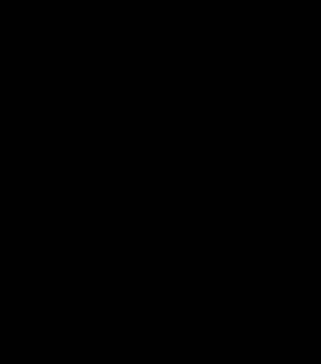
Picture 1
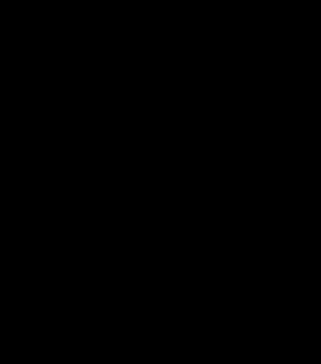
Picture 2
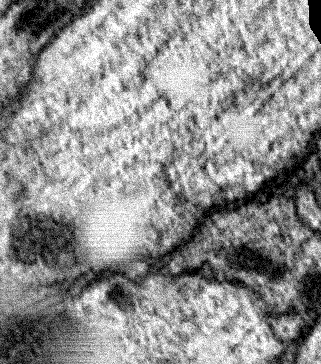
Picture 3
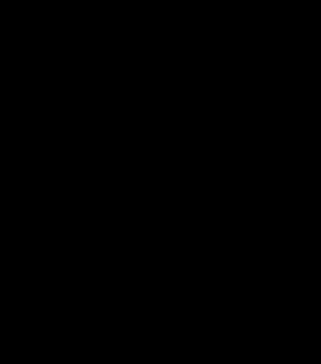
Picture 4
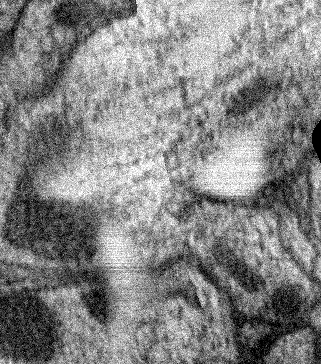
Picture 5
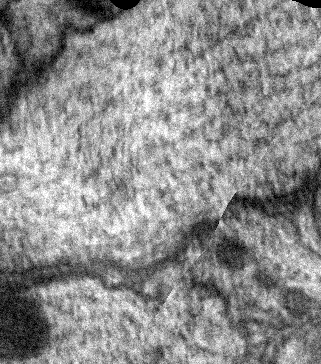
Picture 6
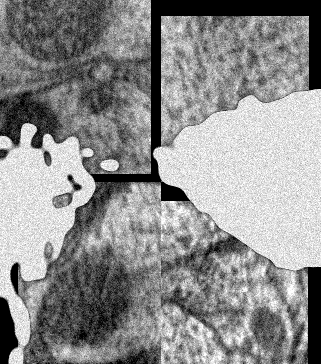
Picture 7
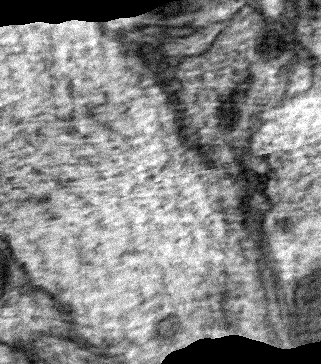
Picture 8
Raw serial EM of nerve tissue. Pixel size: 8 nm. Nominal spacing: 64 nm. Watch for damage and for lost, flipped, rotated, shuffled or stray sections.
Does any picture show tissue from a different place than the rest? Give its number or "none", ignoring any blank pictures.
none

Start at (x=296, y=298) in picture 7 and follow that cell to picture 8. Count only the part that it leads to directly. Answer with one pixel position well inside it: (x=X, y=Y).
(x=198, y=43)

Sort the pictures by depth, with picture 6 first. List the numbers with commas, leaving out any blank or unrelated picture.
6, 8, 3, 5, 7

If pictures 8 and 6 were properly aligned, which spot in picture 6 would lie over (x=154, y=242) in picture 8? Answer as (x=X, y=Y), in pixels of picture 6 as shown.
(x=83, y=169)

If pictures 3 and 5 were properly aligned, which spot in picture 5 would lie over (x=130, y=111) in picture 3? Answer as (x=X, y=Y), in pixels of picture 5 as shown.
(x=149, y=131)

